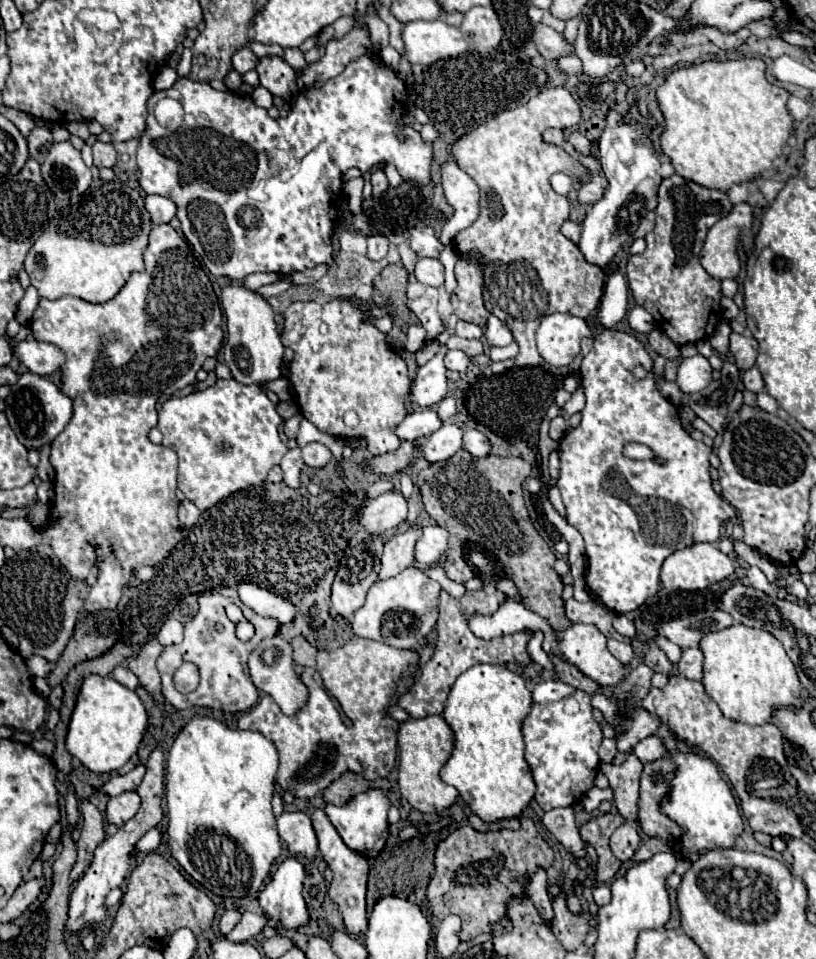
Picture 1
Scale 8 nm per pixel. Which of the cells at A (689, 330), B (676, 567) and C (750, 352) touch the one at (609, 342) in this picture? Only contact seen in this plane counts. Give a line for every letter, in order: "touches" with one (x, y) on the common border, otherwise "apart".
A: apart
B: touches (676, 551)
C: apart

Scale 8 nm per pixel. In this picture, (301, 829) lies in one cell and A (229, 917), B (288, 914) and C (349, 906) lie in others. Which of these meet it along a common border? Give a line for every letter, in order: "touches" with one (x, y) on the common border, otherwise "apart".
A: apart
B: touches (297, 856)
C: touches (314, 833)

